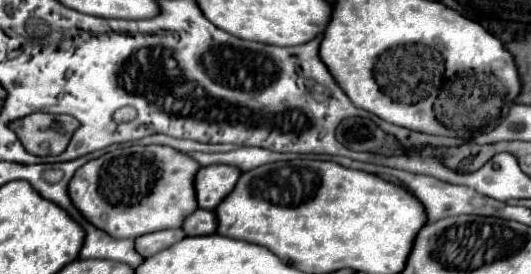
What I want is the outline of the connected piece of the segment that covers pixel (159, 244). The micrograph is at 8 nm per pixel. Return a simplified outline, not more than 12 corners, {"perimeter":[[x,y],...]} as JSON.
{"perimeter":[[182,228],[144,234],[136,250],[148,258],[186,238]]}

